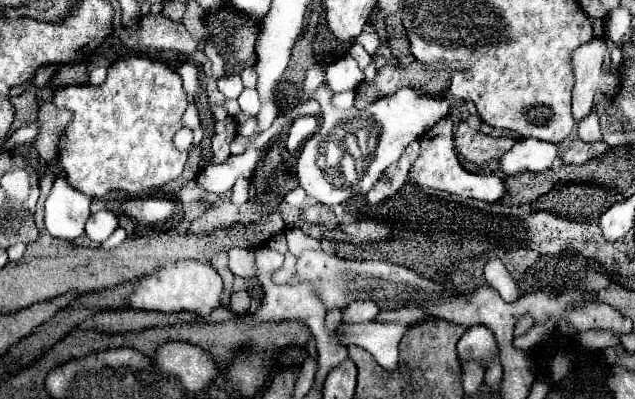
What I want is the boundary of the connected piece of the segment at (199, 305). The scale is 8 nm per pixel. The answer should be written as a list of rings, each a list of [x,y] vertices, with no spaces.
[[[183,260],[175,264],[167,264],[157,272],[143,278],[141,286],[129,296],[129,308],[135,310],[157,310],[157,312],[181,312],[189,310],[199,314],[201,318],[209,316],[215,308],[221,306],[223,280],[213,270],[211,264],[199,260]]]

